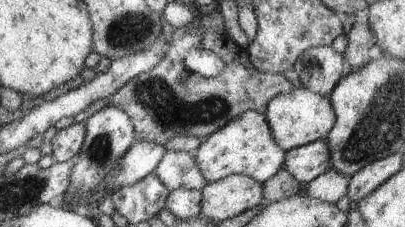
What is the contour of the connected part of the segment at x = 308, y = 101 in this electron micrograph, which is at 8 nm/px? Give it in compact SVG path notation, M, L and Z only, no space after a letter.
M298 86L287 94L276 95L267 104L265 112L267 123L272 131L274 140L285 151L298 148L325 139L335 123L335 112L327 96L312 92L307 88Z

